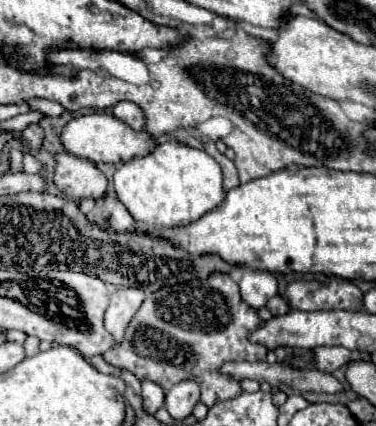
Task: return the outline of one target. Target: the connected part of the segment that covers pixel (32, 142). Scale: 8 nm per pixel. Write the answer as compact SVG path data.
M31 124L31 126L27 126L17 138L23 138L23 142L25 142L25 148L39 148L39 144L41 144L41 140L43 140L43 128L41 126L37 126L37 124Z

